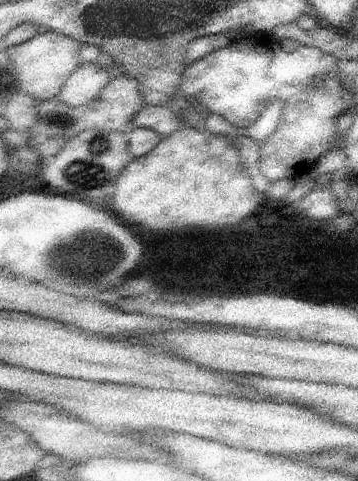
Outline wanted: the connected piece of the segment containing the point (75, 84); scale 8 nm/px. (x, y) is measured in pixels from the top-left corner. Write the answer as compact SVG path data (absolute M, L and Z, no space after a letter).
M84 63L66 79L58 99L68 107L80 107L98 97L98 93L110 83L110 73L98 63Z

